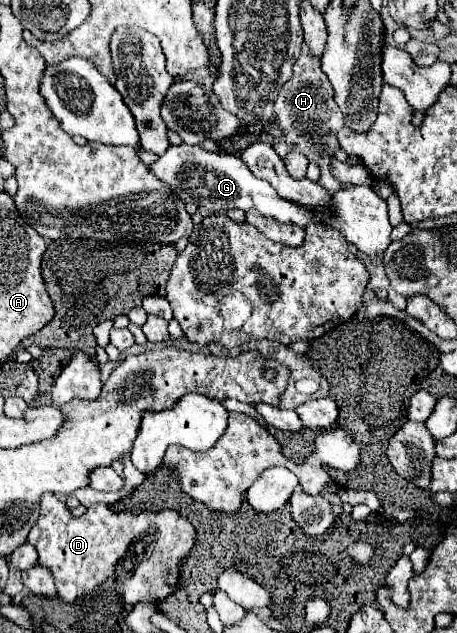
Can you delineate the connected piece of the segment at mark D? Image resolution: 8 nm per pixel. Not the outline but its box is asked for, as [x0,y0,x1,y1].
[28,494,196,604]

